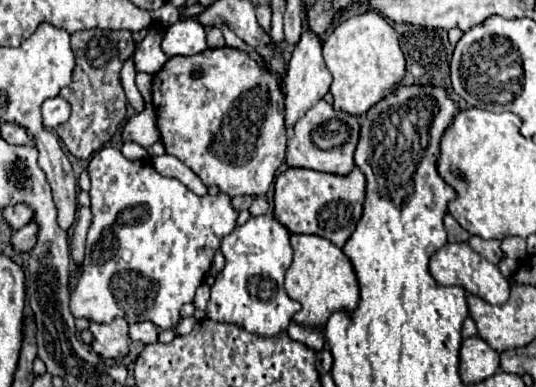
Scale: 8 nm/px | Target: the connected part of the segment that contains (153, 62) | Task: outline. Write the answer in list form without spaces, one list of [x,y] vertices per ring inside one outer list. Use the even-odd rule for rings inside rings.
[[[150,30],[148,36],[136,46],[134,62],[136,62],[138,72],[156,74],[164,66],[168,56],[160,50],[160,42],[162,42],[162,32],[160,30]]]

